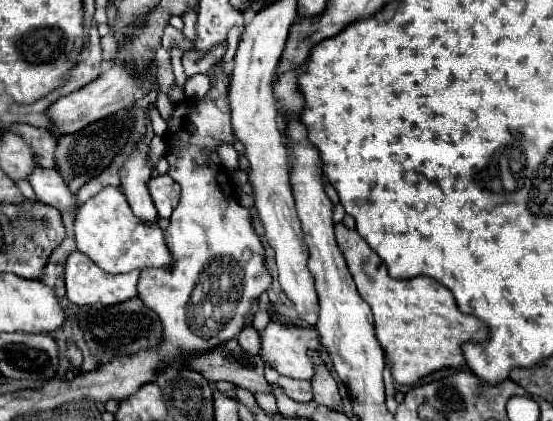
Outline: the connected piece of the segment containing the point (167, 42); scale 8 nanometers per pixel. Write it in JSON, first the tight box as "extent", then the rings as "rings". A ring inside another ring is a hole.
{"extent":[161,25,193,51],"rings":[[[167,25],[165,31],[163,31],[163,37],[161,37],[161,45],[163,45],[165,49],[171,49],[175,43],[177,43],[183,51],[191,51],[191,49],[193,49],[193,41],[189,41],[189,39],[187,39],[181,31],[177,31],[175,27]]]}

